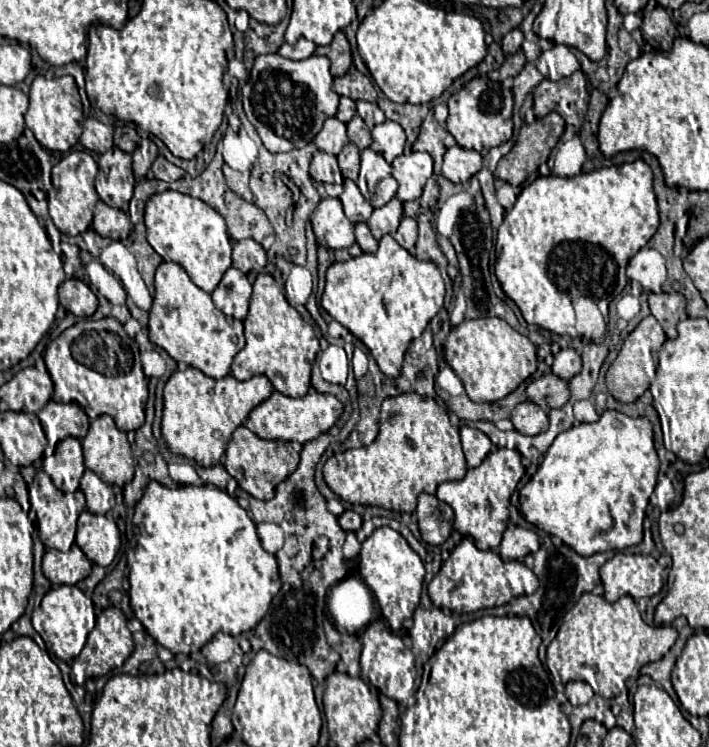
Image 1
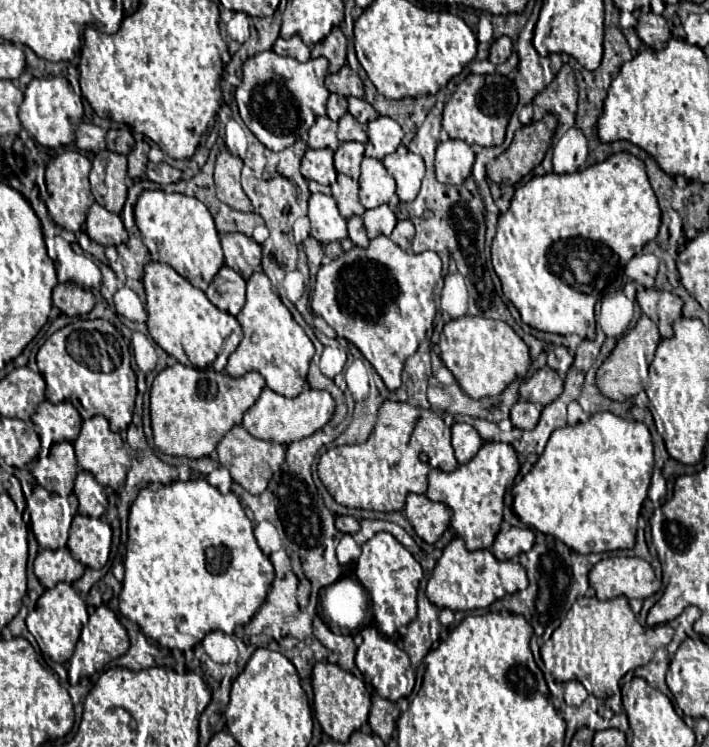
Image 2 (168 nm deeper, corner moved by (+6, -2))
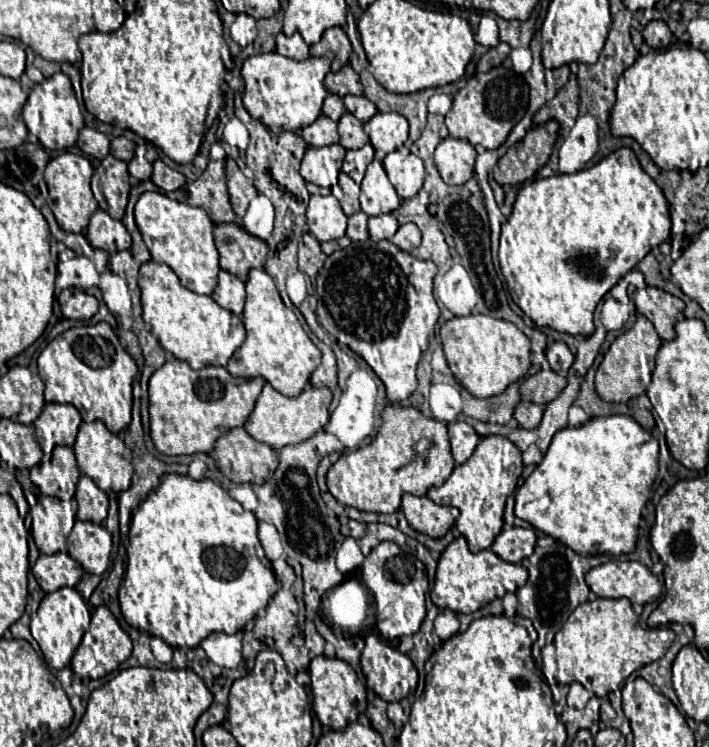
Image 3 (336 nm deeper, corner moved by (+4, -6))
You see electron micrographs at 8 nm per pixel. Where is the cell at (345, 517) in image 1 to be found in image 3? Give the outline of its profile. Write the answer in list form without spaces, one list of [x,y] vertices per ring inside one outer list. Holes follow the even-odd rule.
[[[349,520],[345,526],[341,526],[341,534],[343,536],[351,536],[351,538],[363,538],[365,524],[361,524],[357,520]]]

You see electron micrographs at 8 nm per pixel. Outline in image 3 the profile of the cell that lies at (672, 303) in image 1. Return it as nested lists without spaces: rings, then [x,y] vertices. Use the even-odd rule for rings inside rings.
[[[645,286],[633,292],[633,302],[637,310],[655,326],[663,340],[675,338],[675,322],[679,312],[683,312],[685,302],[665,290],[655,286]]]

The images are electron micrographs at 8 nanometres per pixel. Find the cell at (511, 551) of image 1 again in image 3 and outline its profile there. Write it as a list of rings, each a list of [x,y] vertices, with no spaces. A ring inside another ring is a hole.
[[[505,528],[493,542],[491,550],[499,554],[505,562],[519,564],[523,558],[533,554],[535,548],[535,532],[527,528]]]

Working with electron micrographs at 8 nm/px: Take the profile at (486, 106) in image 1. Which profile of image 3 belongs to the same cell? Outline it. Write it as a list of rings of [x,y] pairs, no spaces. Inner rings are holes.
[[[495,66],[489,72],[477,72],[465,88],[461,88],[453,100],[451,112],[445,116],[445,124],[453,138],[469,140],[473,146],[481,144],[485,150],[499,148],[509,136],[511,128],[525,116],[529,102],[529,86],[521,74],[511,68]]]

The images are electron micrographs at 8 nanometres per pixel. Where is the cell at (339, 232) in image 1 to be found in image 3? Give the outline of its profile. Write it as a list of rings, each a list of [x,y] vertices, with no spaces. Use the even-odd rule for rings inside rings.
[[[311,196],[307,206],[307,226],[309,232],[319,240],[337,240],[345,236],[347,228],[347,216],[343,214],[339,202],[335,202],[335,196]]]

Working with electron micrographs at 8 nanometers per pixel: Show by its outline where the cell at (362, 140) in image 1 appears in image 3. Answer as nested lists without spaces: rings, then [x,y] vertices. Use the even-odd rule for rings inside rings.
[[[345,112],[339,120],[339,136],[341,136],[339,144],[345,146],[347,150],[349,148],[363,148],[369,142],[367,134],[363,132],[363,124],[349,112]]]

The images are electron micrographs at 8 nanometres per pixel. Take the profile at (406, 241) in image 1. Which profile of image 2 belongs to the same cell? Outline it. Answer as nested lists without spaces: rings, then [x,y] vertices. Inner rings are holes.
[[[401,220],[401,222],[397,222],[397,226],[395,226],[395,230],[391,232],[389,238],[391,238],[399,248],[409,250],[409,248],[411,248],[411,240],[413,240],[413,236],[415,236],[415,228],[413,228],[413,224],[411,224],[409,220]]]

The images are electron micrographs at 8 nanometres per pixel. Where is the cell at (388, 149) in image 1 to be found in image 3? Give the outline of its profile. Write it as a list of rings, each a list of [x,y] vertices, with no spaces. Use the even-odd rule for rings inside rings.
[[[377,112],[367,124],[365,132],[369,130],[369,140],[375,148],[375,158],[383,160],[389,152],[397,150],[405,144],[409,136],[407,120],[397,112]]]

